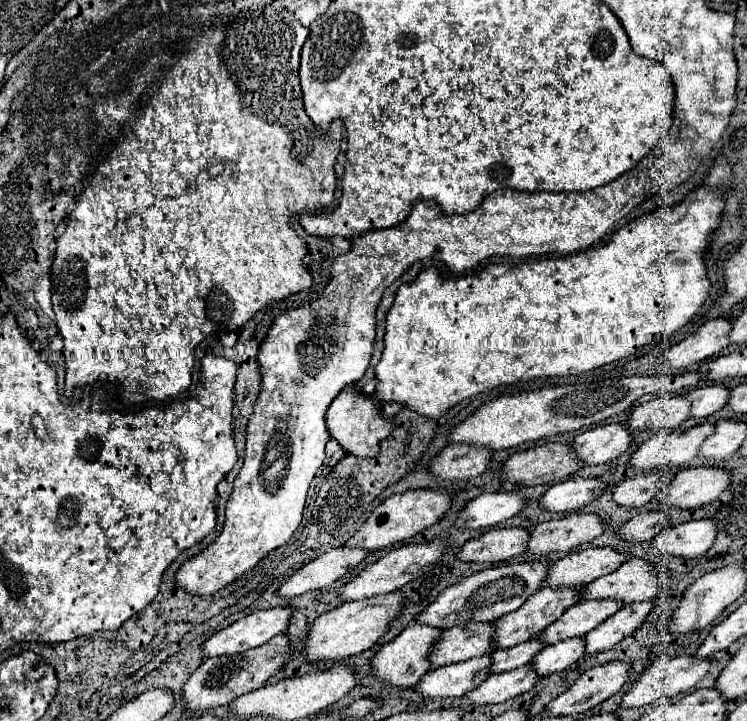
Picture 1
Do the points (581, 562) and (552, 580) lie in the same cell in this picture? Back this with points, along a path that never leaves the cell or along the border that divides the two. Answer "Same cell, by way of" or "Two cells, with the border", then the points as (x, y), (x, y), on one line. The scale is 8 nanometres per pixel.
Same cell, by way of (564, 565)

